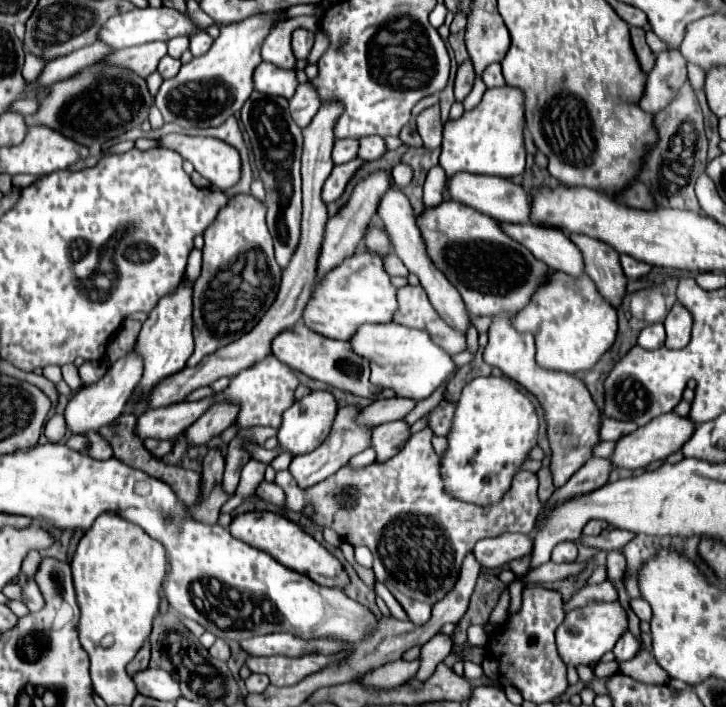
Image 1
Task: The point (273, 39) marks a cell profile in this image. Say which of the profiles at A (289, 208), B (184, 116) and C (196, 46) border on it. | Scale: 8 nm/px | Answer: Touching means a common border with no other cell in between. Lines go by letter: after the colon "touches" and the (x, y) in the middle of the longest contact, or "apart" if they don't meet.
A: apart
B: touches (264, 38)
C: apart

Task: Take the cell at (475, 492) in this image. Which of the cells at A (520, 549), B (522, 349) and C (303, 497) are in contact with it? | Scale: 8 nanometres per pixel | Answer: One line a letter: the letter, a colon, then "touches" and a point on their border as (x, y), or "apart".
A: apart
B: touches (515, 382)
C: touches (483, 505)

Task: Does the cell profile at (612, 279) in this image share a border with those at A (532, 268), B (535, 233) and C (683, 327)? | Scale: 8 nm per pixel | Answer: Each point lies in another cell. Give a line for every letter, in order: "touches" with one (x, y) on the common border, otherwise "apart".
A: apart
B: touches (579, 250)
C: apart

